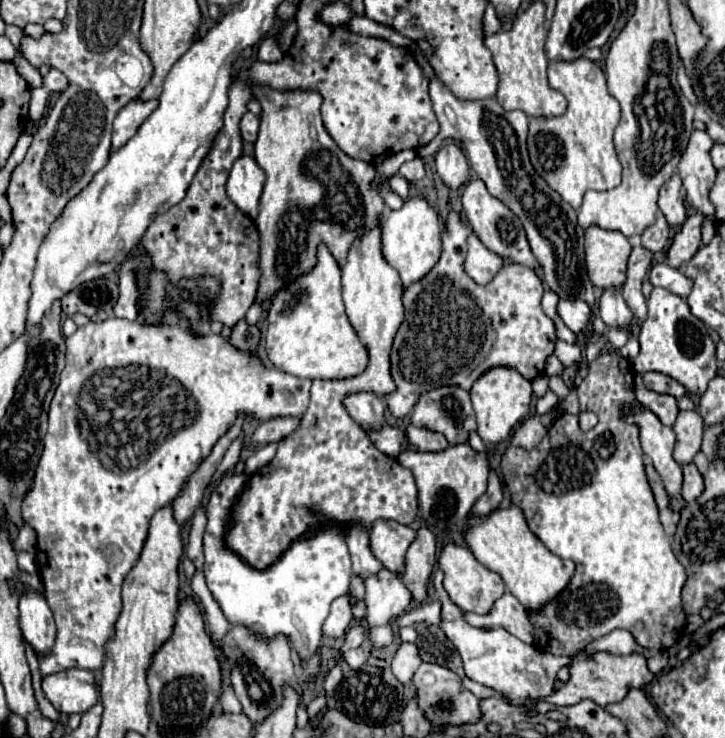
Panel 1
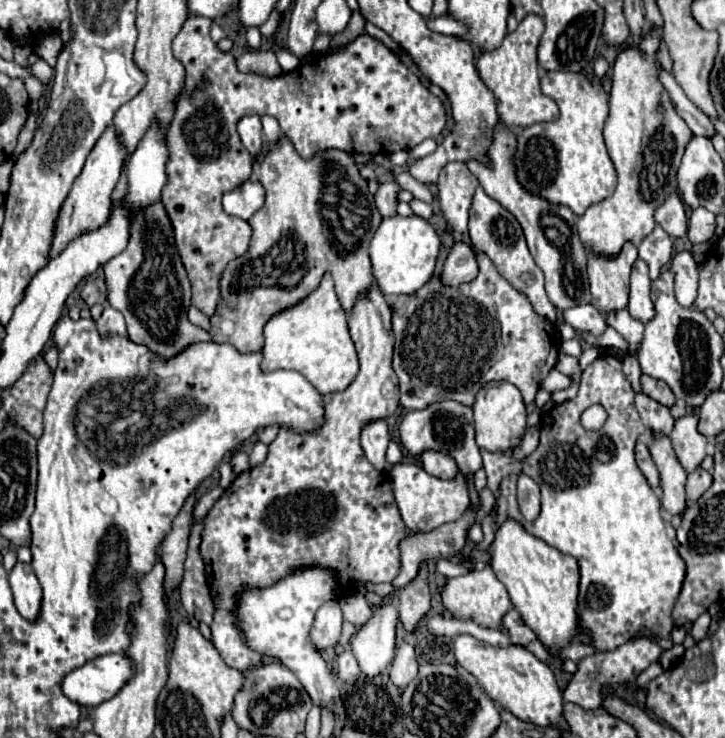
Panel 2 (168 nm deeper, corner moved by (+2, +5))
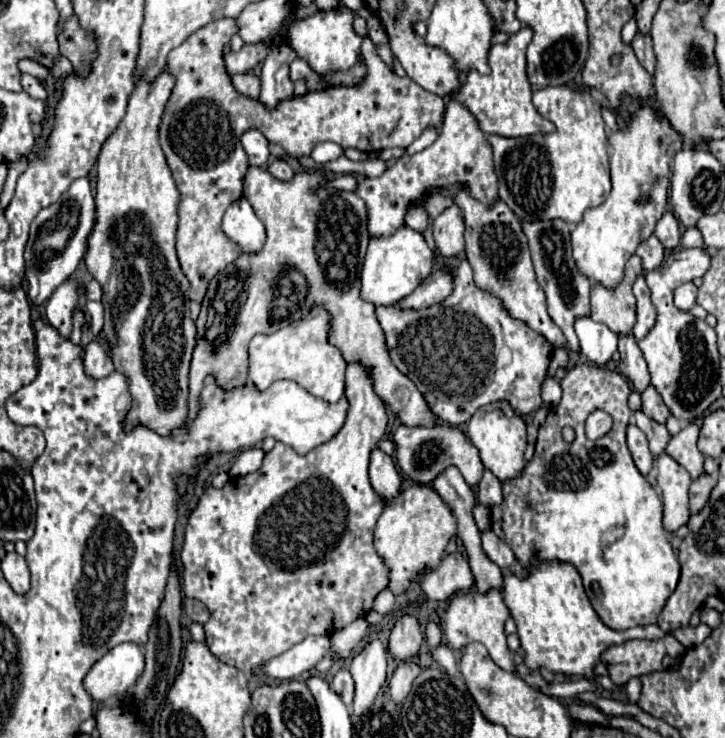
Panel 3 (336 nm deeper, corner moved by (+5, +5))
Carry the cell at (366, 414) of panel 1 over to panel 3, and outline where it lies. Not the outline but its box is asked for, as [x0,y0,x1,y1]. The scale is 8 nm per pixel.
[370,446,400,500]

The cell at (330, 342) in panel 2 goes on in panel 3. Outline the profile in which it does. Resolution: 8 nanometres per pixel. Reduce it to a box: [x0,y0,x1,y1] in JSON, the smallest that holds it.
[248,304,346,402]

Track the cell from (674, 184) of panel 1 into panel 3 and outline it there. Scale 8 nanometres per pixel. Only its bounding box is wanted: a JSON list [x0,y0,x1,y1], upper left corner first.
[654,212,680,248]

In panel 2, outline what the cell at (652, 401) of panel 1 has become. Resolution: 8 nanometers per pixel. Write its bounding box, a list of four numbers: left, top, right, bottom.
[635,392,675,436]

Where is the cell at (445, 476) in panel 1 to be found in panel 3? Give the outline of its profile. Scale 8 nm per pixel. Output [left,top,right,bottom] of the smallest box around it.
[374,484,456,594]

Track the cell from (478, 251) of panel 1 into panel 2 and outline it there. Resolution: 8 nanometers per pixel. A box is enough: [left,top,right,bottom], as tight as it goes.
[437,242,479,286]

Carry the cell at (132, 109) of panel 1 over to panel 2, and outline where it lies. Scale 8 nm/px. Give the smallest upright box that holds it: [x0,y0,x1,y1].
[49,126,125,260]

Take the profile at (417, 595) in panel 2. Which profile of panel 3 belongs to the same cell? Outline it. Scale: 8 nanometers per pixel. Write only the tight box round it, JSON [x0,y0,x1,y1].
[388,612,424,660]

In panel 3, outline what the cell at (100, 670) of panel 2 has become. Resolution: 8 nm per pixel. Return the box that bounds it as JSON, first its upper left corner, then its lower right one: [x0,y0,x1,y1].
[84,642,142,702]

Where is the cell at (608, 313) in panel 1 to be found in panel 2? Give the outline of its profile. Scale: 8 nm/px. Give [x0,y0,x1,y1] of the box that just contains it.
[607,310,643,356]

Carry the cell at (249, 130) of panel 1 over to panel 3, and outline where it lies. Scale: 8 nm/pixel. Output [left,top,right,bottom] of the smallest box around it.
[242,128,270,166]

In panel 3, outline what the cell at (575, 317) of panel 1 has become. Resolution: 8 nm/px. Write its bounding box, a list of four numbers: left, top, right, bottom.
[574,316,618,366]

